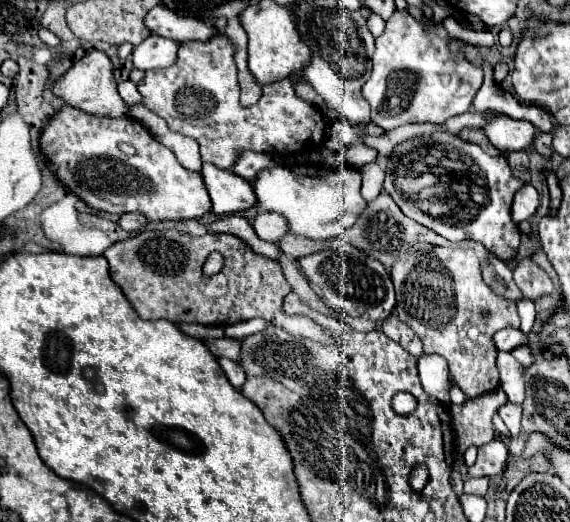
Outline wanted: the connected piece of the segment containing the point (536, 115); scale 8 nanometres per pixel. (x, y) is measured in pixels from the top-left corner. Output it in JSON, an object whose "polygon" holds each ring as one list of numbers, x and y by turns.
{"polygon":[[464,44,462,46,466,50,466,54,470,54,470,58,474,62,482,62,484,68,484,84,480,86,480,90,476,92,472,106,476,112,484,112,484,110,492,110,504,116,510,116,512,120,528,120,532,122,540,132,550,132,554,128,550,116,546,114,546,110,542,106,534,106,534,104,520,104,516,100,516,96,512,96,510,92,502,92,500,86,494,84,492,80,492,66,488,62,484,62,480,50,476,46]]}

